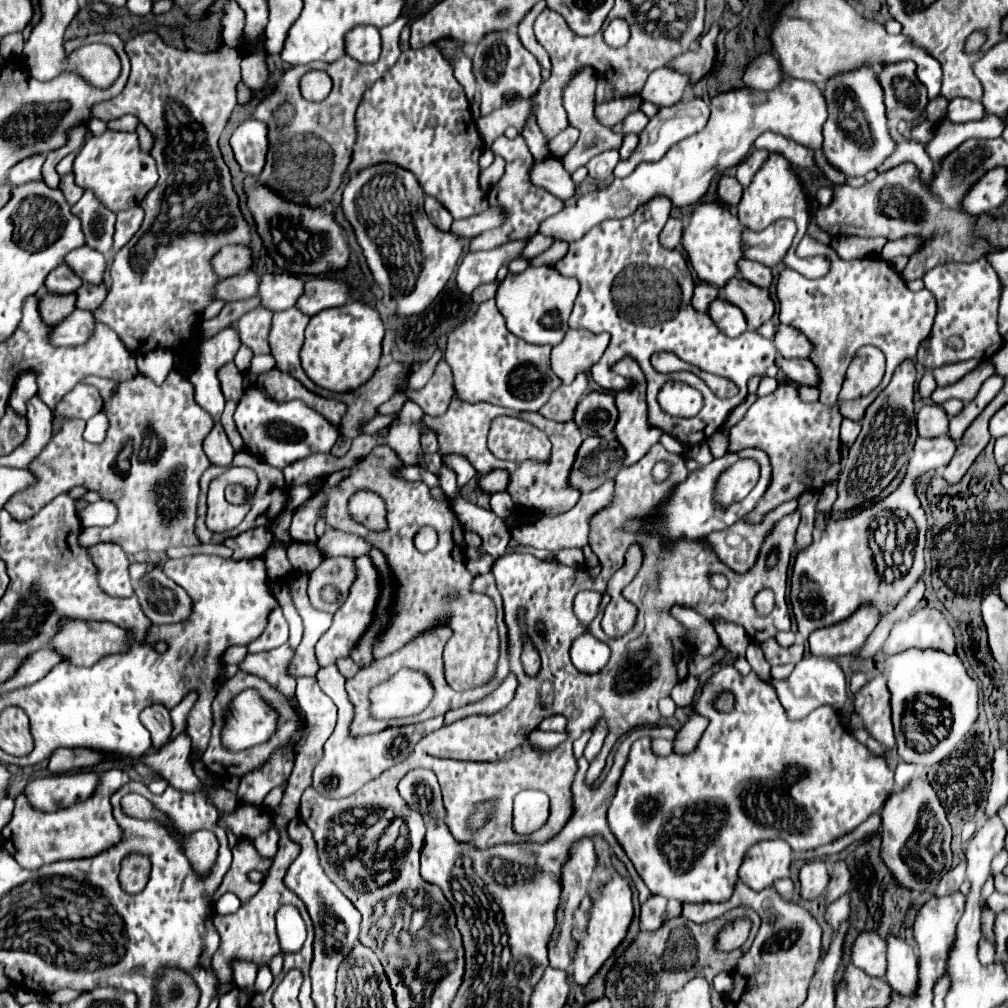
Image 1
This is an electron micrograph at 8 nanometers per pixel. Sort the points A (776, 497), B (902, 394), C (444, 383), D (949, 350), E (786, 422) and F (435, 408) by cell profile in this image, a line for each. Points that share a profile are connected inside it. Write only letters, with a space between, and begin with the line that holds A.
A E
B
C F
D

